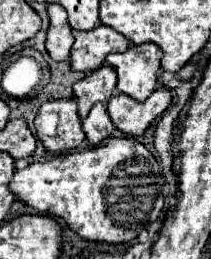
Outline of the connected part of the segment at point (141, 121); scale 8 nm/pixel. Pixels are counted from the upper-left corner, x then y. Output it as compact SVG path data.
M158 89L142 103L124 93L118 93L108 101L106 109L116 129L120 129L126 135L138 137L150 127L154 119L158 119L168 109L170 103L172 93L168 89Z

